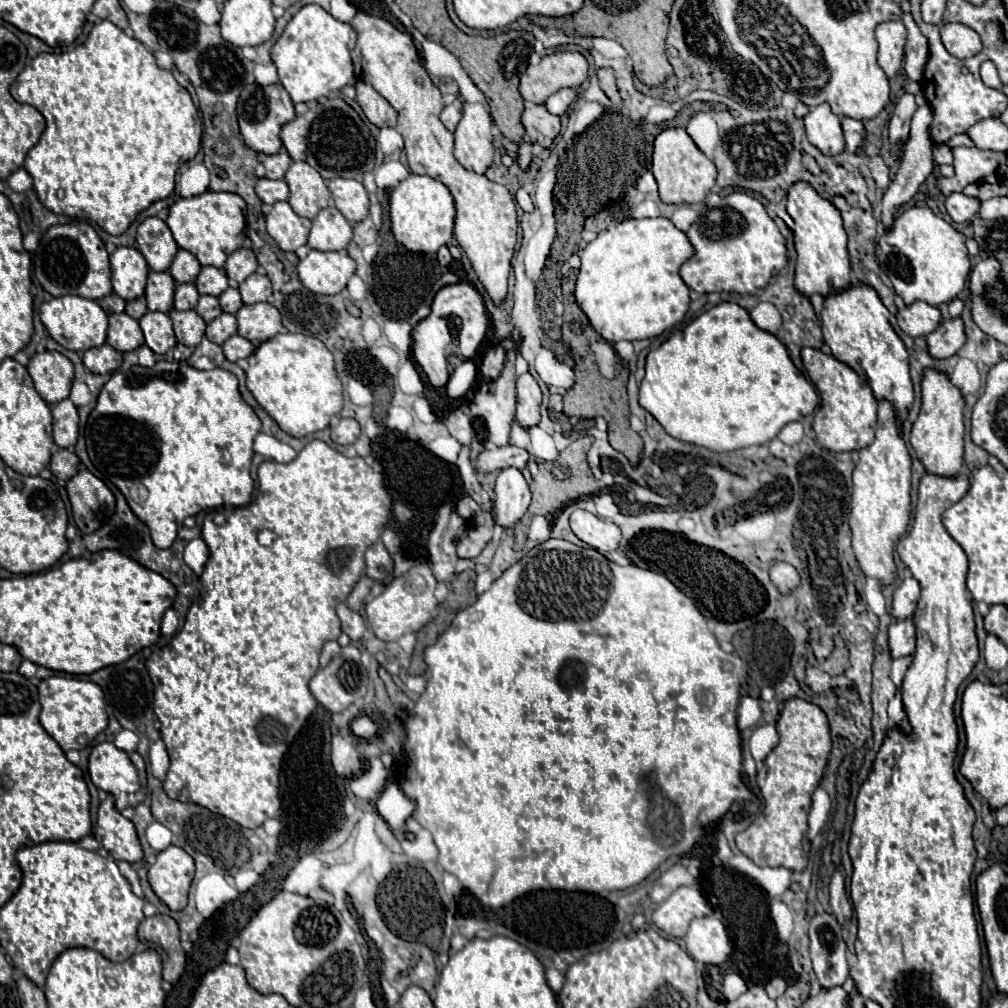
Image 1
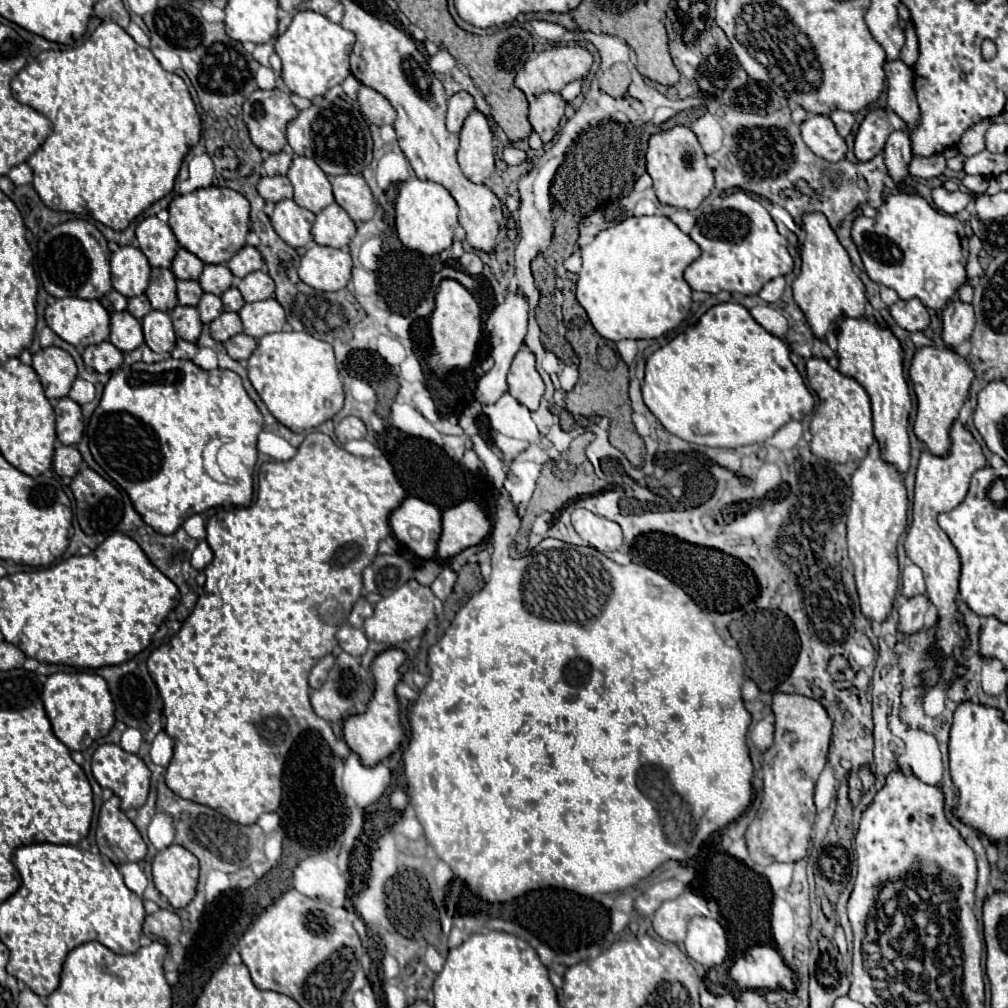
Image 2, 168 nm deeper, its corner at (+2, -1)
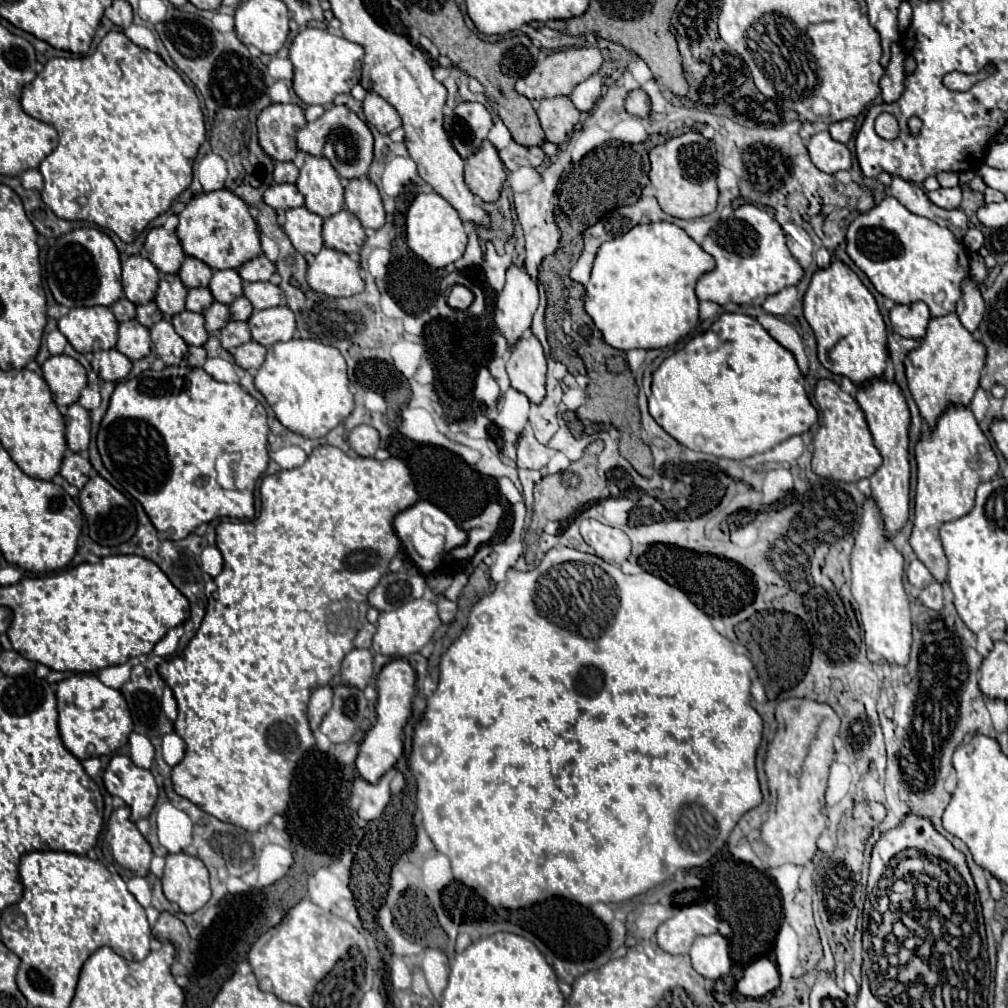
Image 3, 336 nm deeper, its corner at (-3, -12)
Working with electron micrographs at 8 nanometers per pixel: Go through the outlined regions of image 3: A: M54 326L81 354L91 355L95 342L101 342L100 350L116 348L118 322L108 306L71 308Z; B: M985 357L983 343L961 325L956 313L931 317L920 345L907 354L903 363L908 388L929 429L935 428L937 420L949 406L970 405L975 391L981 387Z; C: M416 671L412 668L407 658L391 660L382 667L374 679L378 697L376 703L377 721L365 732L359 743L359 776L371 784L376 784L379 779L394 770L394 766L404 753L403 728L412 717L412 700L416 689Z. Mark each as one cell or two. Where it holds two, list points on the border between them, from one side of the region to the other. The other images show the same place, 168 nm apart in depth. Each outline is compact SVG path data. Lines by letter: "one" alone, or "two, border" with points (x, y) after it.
A: one
B: one
C: one

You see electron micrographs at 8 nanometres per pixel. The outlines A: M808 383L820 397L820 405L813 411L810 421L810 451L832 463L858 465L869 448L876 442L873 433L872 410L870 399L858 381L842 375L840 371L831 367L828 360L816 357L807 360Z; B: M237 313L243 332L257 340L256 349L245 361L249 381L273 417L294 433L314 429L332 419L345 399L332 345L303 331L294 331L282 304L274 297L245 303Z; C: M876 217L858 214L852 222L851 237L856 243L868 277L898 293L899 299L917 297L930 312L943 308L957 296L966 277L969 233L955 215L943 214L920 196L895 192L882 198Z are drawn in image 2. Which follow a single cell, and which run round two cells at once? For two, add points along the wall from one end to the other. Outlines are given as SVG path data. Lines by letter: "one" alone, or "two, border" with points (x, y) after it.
A: one
B: two, border (286, 319), (280, 330), (274, 330), (256, 339)
C: one

